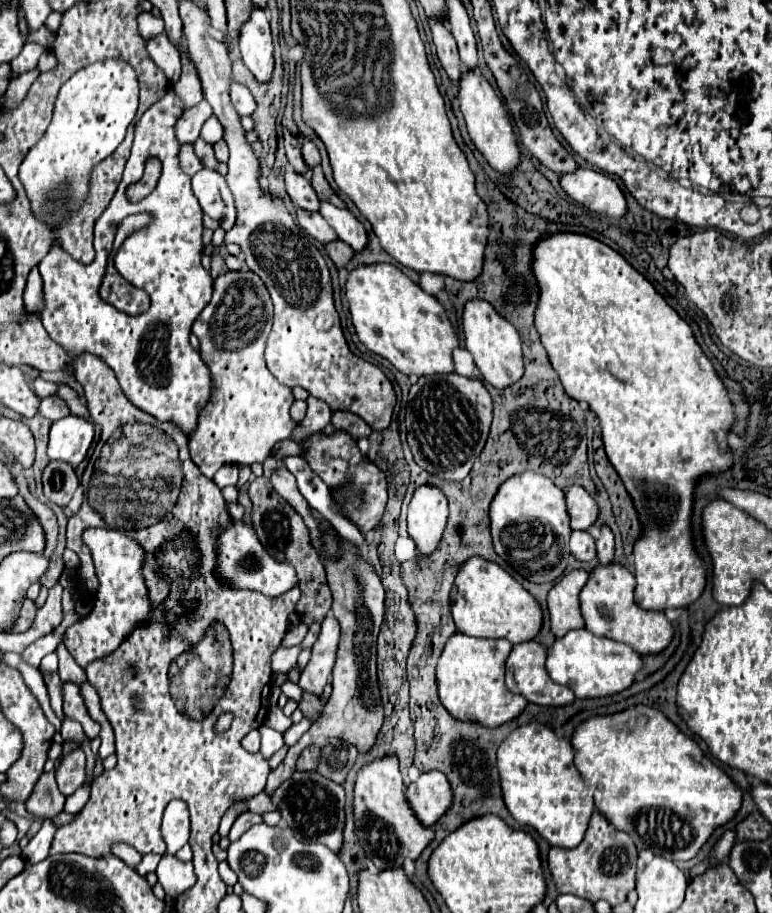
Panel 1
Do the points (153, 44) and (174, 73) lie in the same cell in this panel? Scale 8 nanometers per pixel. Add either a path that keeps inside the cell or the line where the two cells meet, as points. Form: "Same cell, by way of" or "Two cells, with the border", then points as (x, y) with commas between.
Same cell, by way of (163, 62)

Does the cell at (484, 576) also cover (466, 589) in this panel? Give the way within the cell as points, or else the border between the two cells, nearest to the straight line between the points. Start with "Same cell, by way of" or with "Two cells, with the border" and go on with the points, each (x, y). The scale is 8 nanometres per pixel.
Same cell, by way of (476, 583)

